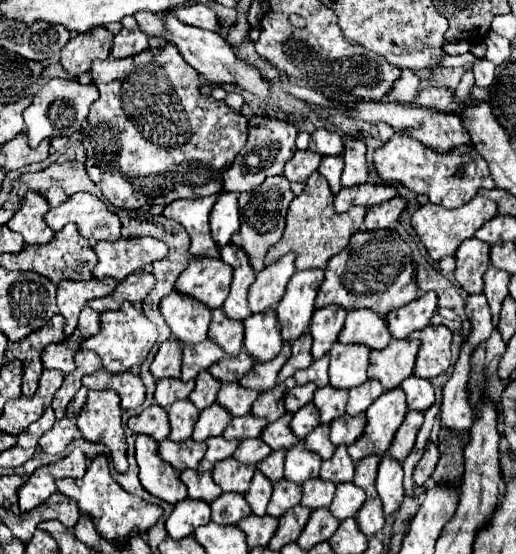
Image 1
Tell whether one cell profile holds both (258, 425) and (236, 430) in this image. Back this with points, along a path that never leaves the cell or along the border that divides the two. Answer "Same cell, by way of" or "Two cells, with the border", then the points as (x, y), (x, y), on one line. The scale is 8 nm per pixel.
Same cell, by way of (238, 432)

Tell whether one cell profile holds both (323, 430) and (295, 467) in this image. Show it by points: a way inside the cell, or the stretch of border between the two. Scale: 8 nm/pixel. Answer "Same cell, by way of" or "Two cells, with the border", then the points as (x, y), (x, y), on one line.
Two cells, with the border (303, 440), (304, 445), (308, 448), (308, 451), (312, 451), (312, 453), (317, 453), (323, 460)

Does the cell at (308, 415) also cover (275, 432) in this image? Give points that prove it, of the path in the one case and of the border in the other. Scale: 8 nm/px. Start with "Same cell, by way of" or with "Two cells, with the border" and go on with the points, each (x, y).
Two cells, with the border (293, 414), (290, 421), (290, 429), (292, 429), (294, 435), (296, 435), (296, 437), (298, 437), (299, 440)

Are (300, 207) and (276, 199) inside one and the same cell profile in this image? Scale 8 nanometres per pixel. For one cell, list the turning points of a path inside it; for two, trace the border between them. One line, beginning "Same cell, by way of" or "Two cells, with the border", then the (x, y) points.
Two cells, with the border (266, 265), (265, 256), (267, 255), (267, 252), (282, 238), (282, 235), (285, 231), (286, 215), (290, 203), (294, 200), (295, 197)

